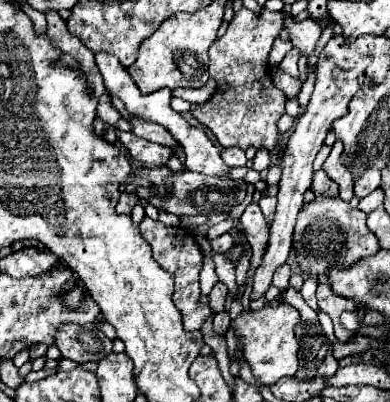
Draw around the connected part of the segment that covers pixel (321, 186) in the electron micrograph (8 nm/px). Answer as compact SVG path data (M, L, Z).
M324 169L316 171L316 175L314 175L314 183L312 183L312 189L314 189L314 193L332 193L332 195L338 195L338 185L326 175Z

